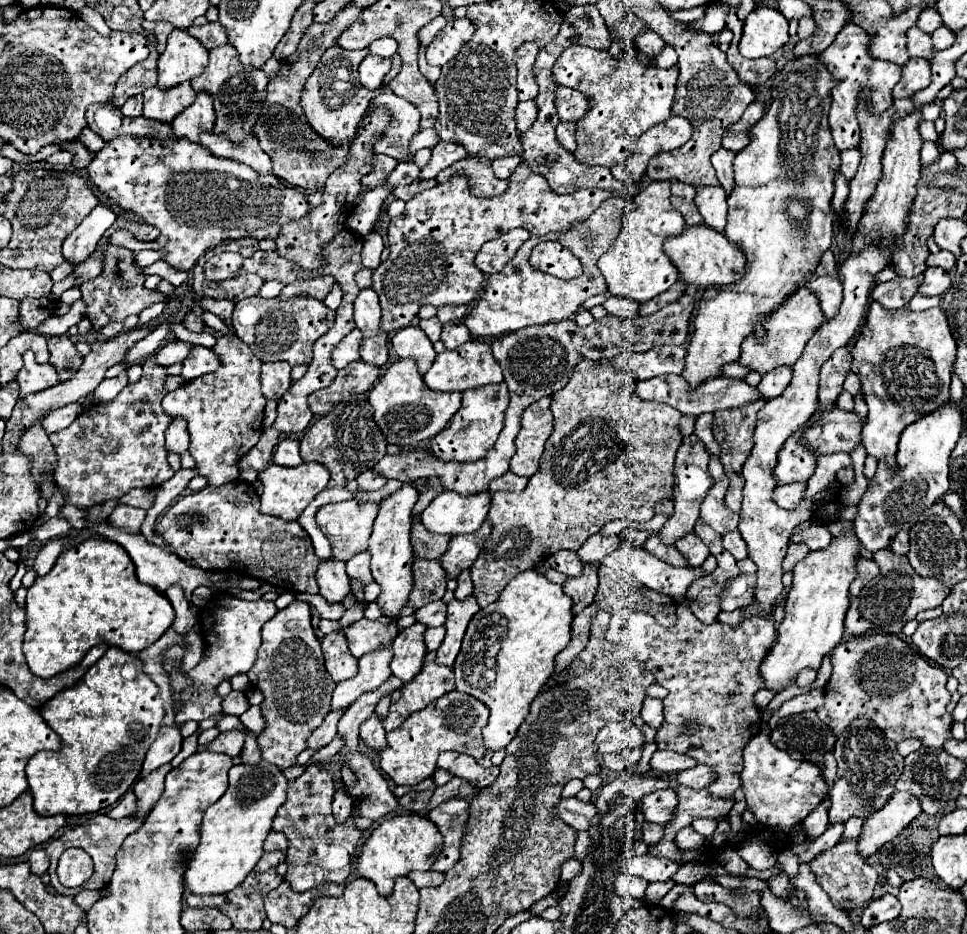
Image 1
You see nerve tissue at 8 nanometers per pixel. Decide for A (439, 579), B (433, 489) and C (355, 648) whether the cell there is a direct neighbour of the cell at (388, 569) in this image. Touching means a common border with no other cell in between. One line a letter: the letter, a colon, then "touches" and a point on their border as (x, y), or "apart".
A: touches (412, 582)
B: touches (416, 500)
C: touches (389, 619)

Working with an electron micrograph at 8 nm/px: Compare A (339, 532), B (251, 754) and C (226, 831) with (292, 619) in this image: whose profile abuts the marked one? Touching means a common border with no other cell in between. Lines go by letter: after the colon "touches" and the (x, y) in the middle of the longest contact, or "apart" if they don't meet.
A: apart
B: touches (259, 748)
C: touches (272, 763)

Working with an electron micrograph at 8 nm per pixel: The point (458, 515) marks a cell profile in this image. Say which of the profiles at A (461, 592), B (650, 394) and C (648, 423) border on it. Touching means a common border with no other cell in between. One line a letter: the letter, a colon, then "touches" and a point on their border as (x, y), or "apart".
A: apart
B: apart
C: touches (490, 506)

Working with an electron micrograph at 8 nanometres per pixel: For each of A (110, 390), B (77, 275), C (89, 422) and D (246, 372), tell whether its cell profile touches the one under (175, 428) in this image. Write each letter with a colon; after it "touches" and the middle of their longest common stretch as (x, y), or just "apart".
A: apart
B: apart
C: touches (164, 436)
D: touches (186, 427)

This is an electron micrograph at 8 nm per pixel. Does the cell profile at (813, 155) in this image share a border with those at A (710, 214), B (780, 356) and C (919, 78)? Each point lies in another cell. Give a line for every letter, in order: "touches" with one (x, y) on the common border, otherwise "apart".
A: touches (727, 214)
B: touches (764, 327)
C: apart

